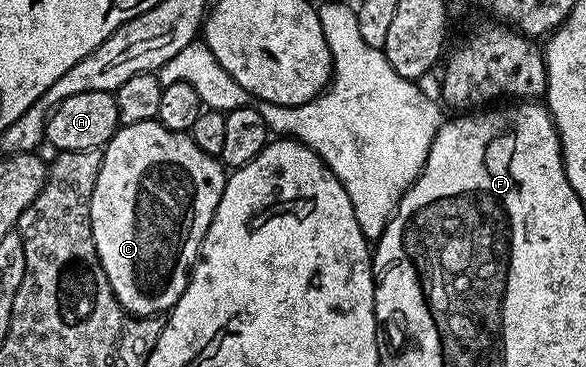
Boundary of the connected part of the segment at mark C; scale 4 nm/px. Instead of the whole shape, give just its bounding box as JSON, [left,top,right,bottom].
[91,119,227,317]

